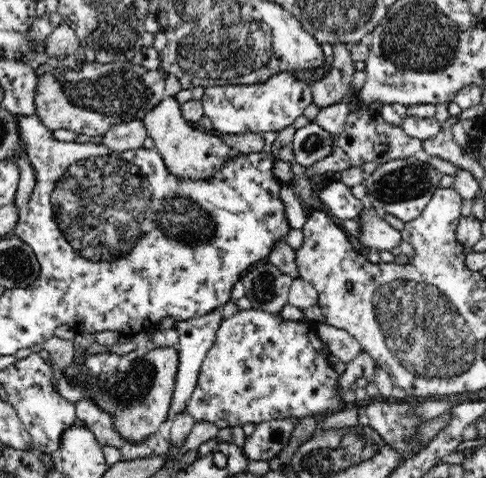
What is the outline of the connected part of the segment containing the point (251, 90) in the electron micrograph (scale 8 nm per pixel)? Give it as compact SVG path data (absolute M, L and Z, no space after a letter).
M279 72L262 84L205 87L201 103L205 116L214 125L213 132L220 136L278 133L304 115L306 107L313 103L311 87L311 83L297 79L290 72Z

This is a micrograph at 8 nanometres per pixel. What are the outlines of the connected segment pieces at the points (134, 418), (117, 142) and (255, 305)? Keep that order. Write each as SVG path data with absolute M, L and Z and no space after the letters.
M176 346L149 347L121 369L110 374L94 374L80 364L72 364L61 371L62 377L57 382L59 393L71 403L76 404L89 398L100 407L104 415L109 414L114 430L132 444L146 440L150 434L157 434L160 426L166 422L174 392L178 368Z
M132 120L112 126L103 136L101 143L106 147L122 152L142 147L149 136L142 120Z
M267 260L249 269L241 280L252 309L280 314L281 308L288 303L292 277Z

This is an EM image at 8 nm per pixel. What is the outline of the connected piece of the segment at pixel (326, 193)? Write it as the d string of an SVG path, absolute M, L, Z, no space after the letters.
M328 182L323 187L319 186L319 192L317 194L318 200L321 204L324 204L328 208L328 212L336 218L339 219L356 219L359 212L367 206L367 201L360 201L352 195L350 187L346 186L342 182Z

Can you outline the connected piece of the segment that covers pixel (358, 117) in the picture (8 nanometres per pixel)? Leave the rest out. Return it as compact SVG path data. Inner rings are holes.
M370 104L361 106L347 117L343 133L338 138L332 154L329 154L325 159L308 165L306 172L308 176L315 179L326 172L342 172L350 167L361 166L365 162L381 164L392 160L414 157L414 154L422 148L423 141L407 136L401 127L385 122L380 113L379 105Z

